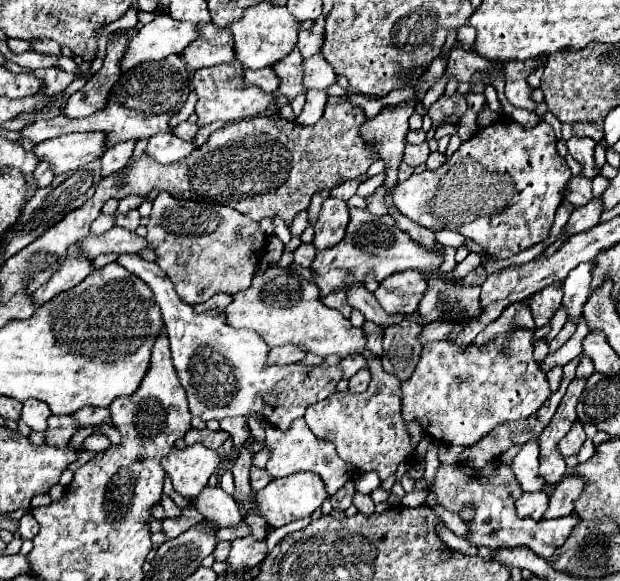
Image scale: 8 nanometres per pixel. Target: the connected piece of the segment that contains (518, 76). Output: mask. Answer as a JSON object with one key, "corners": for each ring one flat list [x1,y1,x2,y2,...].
{"corners":[[529,60,529,62,507,62,505,64,505,96,507,100,517,106,517,108,527,108,527,110,535,110,537,106,533,104,533,100,529,98,531,94,531,86,527,84,525,76,537,66,537,62]]}

